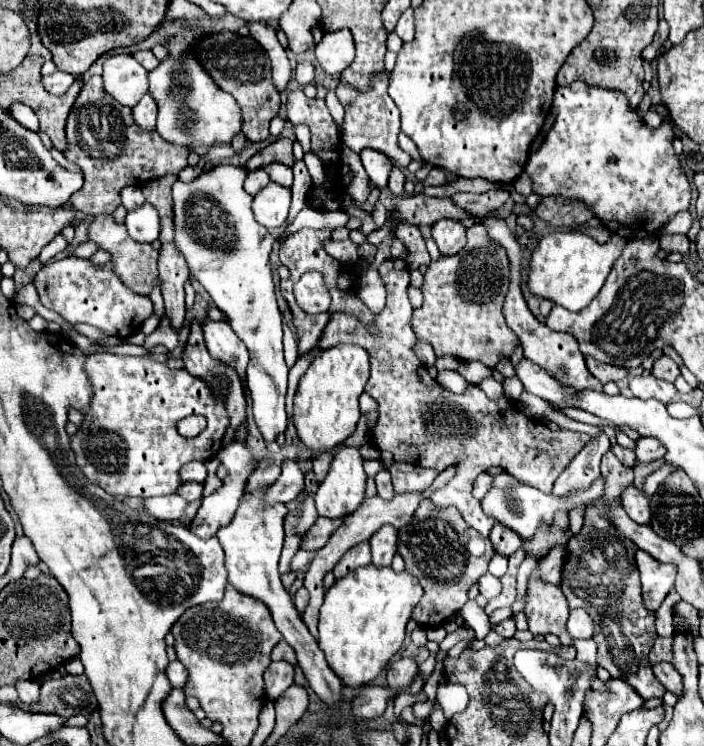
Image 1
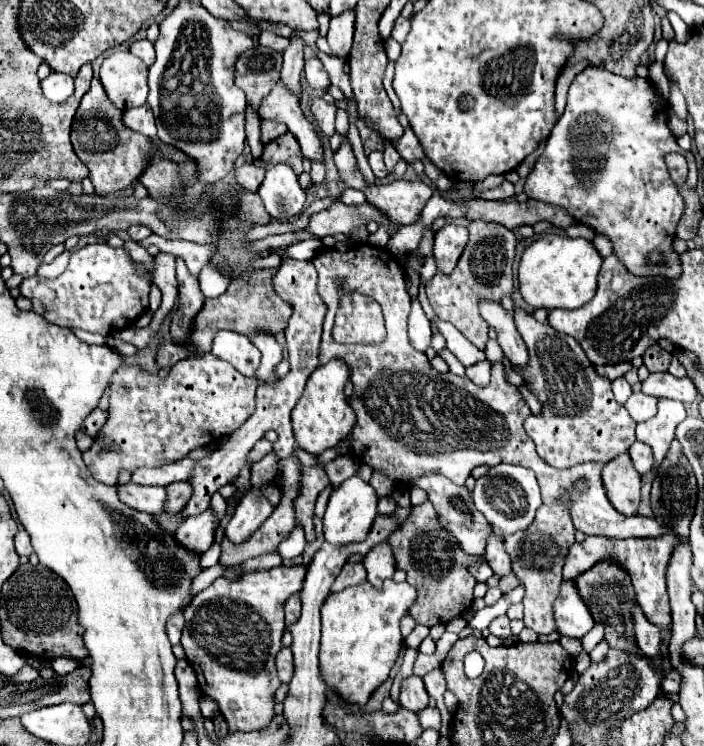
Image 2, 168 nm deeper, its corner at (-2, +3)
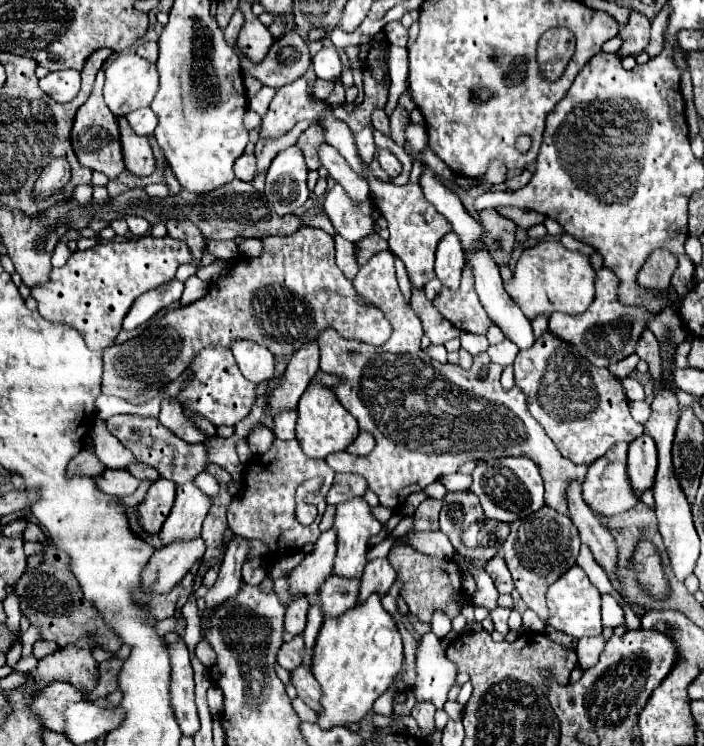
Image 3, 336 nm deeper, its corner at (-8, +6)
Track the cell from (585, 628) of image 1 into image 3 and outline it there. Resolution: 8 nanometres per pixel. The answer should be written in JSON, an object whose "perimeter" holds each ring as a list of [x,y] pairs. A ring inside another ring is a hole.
{"perimeter":[[[572,566],[566,574],[562,574],[546,592],[546,602],[550,608],[548,614],[548,624],[572,638],[586,638],[586,636],[598,636],[602,632],[602,622],[600,622],[600,592],[584,570],[580,566]]]}

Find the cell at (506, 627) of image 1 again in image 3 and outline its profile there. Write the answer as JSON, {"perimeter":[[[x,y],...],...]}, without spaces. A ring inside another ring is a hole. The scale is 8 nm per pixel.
{"perimeter":[[[500,606],[490,612],[490,618],[492,618],[492,622],[494,622],[494,628],[496,628],[502,636],[506,636],[506,634],[510,632],[510,630],[508,630],[508,616],[510,616],[510,610],[500,608]]]}

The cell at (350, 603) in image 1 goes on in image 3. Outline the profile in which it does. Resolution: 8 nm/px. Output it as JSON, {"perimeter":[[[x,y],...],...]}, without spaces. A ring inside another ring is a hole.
{"perimeter":[[[376,558],[366,564],[360,578],[358,600],[366,600],[362,606],[348,610],[338,618],[326,618],[314,644],[314,662],[312,674],[320,682],[322,694],[320,712],[316,724],[322,730],[332,730],[334,726],[348,726],[360,722],[374,702],[388,690],[402,666],[402,638],[396,630],[394,618],[382,608],[380,596],[390,590],[396,580],[396,572],[390,568],[386,558]]]}

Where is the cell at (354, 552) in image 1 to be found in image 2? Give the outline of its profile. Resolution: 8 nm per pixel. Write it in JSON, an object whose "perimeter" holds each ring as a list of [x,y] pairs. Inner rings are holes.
{"perimeter":[[[346,563],[340,571],[340,575],[336,577],[334,585],[332,585],[332,591],[342,591],[350,585],[356,585],[356,583],[362,583],[366,579],[366,573],[364,573],[364,565],[362,563]]]}

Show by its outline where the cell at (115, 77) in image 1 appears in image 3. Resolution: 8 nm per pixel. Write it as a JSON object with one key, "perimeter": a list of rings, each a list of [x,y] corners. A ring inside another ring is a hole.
{"perimeter":[[[120,54],[108,64],[106,82],[104,82],[104,98],[108,108],[116,116],[126,116],[138,108],[150,106],[156,92],[158,92],[158,72],[152,62],[140,58],[138,54]]]}

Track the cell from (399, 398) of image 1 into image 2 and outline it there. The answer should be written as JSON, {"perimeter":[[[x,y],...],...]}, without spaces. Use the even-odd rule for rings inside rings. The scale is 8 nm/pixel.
{"perimeter":[[[358,245],[348,253],[322,249],[312,261],[318,271],[318,293],[328,305],[320,343],[320,363],[328,363],[334,357],[344,359],[350,365],[354,383],[354,397],[350,399],[358,417],[354,431],[350,433],[354,441],[354,455],[362,463],[386,471],[396,487],[406,487],[412,477],[420,477],[428,471],[436,471],[452,483],[464,487],[472,469],[478,465],[522,465],[536,473],[544,503],[552,503],[562,489],[568,489],[576,479],[584,477],[588,479],[588,491],[574,495],[570,501],[572,521],[578,531],[614,539],[652,539],[664,535],[666,529],[656,519],[640,515],[626,517],[612,507],[602,485],[602,469],[606,463],[590,461],[570,469],[556,469],[538,457],[532,439],[524,431],[528,405],[522,393],[514,385],[506,383],[502,363],[492,365],[490,385],[478,387],[468,377],[458,377],[452,373],[440,375],[430,365],[428,357],[408,343],[410,295],[406,291],[402,265],[390,257],[392,253],[388,249]],[[354,291],[374,297],[374,301],[382,307],[386,319],[386,339],[380,345],[340,345],[332,339],[330,329],[334,313],[340,307],[340,293]]]}

